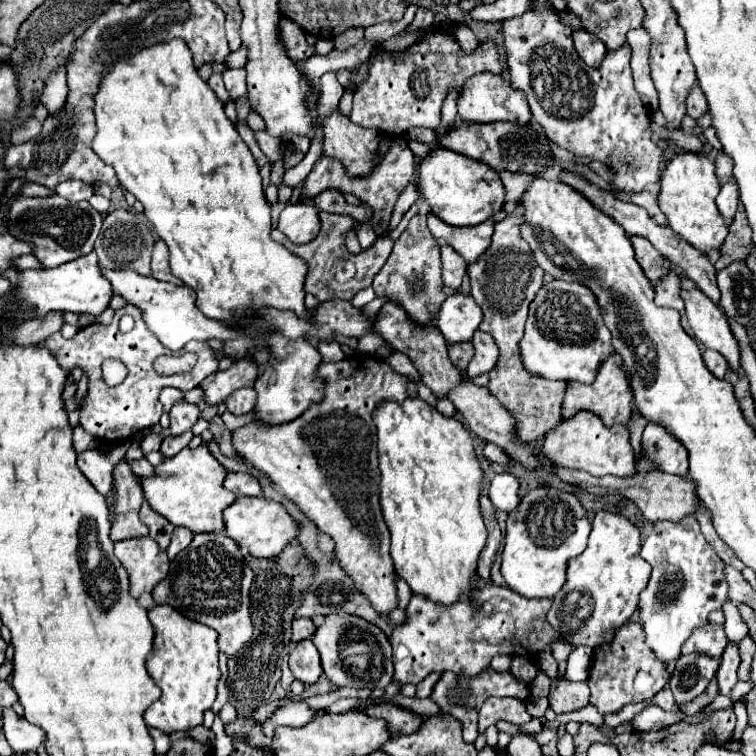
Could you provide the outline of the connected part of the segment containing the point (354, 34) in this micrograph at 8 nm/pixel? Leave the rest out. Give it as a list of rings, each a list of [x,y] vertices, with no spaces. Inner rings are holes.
[[[351,28],[351,30],[345,30],[343,34],[339,34],[339,36],[335,38],[335,50],[345,52],[345,50],[353,48],[359,40],[363,40],[363,28]]]

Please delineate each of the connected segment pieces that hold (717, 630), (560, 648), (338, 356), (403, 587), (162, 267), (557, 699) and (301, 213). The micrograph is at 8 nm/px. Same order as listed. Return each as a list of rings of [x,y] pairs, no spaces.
[[[707,624],[703,628],[697,628],[687,642],[683,644],[683,654],[705,654],[715,660],[723,656],[723,648],[727,646],[725,630],[719,624]]]
[[[555,642],[555,644],[553,644],[553,658],[555,658],[557,662],[565,662],[567,656],[569,656],[573,650],[575,650],[573,644],[567,644],[567,642]]]
[[[321,342],[321,344],[317,344],[317,350],[321,352],[323,362],[339,362],[345,358],[345,354],[337,342]]]
[[[395,574],[395,586],[397,586],[397,602],[399,602],[399,608],[405,608],[407,606],[407,600],[409,596],[413,594],[409,584],[405,580],[401,580],[399,574]]]
[[[157,240],[155,248],[153,248],[151,270],[153,270],[153,278],[157,278],[157,280],[165,280],[165,282],[171,282],[171,284],[181,284],[181,280],[171,274],[169,248],[167,248],[167,244],[163,240]]]
[[[559,680],[553,696],[549,694],[549,702],[557,714],[579,710],[589,702],[589,688],[585,682]]]
[[[291,204],[281,212],[277,228],[293,244],[305,244],[317,236],[319,214],[311,204]]]

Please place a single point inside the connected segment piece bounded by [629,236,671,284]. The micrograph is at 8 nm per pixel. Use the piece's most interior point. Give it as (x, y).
(654, 265)

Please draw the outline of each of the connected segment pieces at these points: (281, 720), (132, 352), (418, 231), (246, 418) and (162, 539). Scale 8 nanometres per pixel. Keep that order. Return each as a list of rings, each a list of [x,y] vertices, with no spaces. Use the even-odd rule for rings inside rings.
[[[291,700],[291,702],[287,702],[285,706],[281,706],[281,708],[263,724],[263,734],[271,738],[273,732],[275,732],[275,728],[279,728],[279,726],[303,726],[303,724],[307,724],[307,722],[313,718],[313,714],[315,714],[315,712],[313,712],[307,704]]]
[[[127,304],[125,308],[115,312],[115,318],[109,326],[103,326],[99,322],[81,328],[71,340],[65,340],[59,332],[49,336],[45,342],[41,342],[41,346],[49,348],[55,358],[59,360],[59,364],[67,370],[71,370],[71,366],[81,366],[87,374],[89,374],[89,390],[87,390],[87,398],[85,398],[85,406],[81,408],[81,426],[97,436],[99,440],[105,442],[125,442],[131,436],[135,436],[137,432],[159,424],[159,418],[163,414],[163,404],[159,402],[159,392],[165,386],[173,386],[179,388],[181,392],[189,392],[191,388],[199,386],[203,382],[203,378],[207,378],[209,374],[217,372],[217,360],[213,356],[213,350],[205,344],[205,342],[189,342],[183,350],[185,352],[195,352],[199,356],[195,368],[187,374],[175,374],[171,378],[159,376],[153,370],[153,362],[161,356],[161,354],[169,354],[169,350],[159,344],[159,340],[155,338],[155,334],[147,328],[145,320],[143,320],[143,312],[139,312],[139,308],[135,308],[133,304]],[[123,314],[131,314],[135,318],[135,328],[127,334],[119,332],[119,320]],[[107,358],[117,358],[121,360],[129,374],[125,378],[123,384],[119,386],[107,386],[101,378],[101,364]]]
[[[415,214],[405,228],[405,232],[399,236],[399,240],[393,246],[393,252],[389,260],[385,262],[385,268],[375,276],[373,290],[377,296],[387,296],[389,300],[399,302],[403,308],[407,308],[407,314],[419,322],[425,324],[437,316],[437,308],[445,300],[445,294],[441,292],[441,260],[439,260],[439,242],[431,236],[427,228],[425,214]]]
[[[225,411],[221,418],[227,427],[228,430],[233,431],[237,428],[240,428],[241,426],[244,426],[245,424],[248,424],[254,419],[254,412],[251,411],[248,414],[242,415],[242,416],[235,416],[231,414],[228,411]]]
[[[143,502],[141,506],[141,512],[139,512],[143,524],[149,526],[151,530],[151,538],[165,550],[169,546],[169,540],[171,540],[171,532],[173,532],[173,524],[169,520],[165,520],[163,516],[159,516],[155,510],[151,510],[151,506],[147,502]]]

